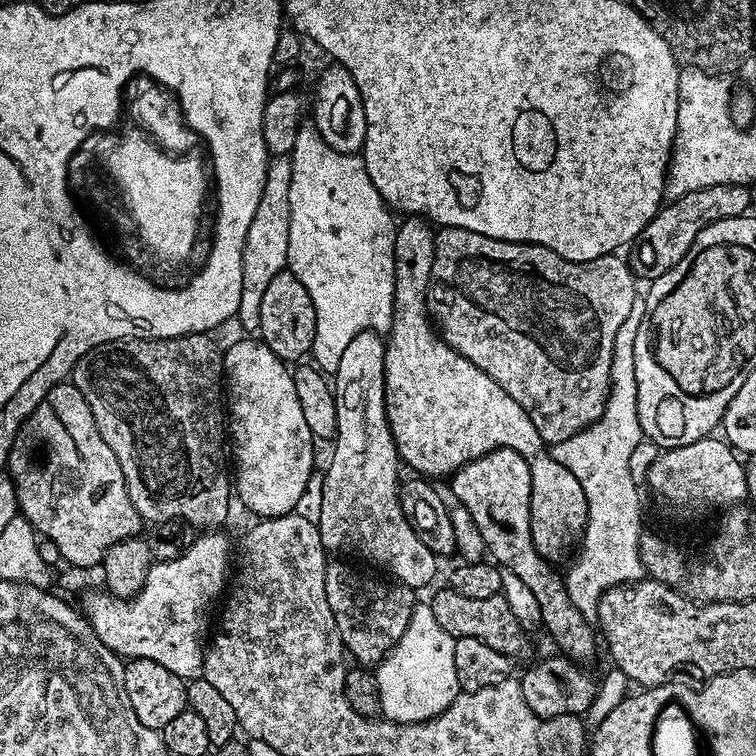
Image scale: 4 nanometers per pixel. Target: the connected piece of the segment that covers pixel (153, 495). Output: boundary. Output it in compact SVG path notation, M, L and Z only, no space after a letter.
M195 332L178 338L165 340L111 340L109 344L98 346L87 352L80 363L72 367L70 383L82 390L82 398L90 406L94 414L94 422L98 426L98 434L106 438L106 446L114 450L114 458L118 458L118 466L122 466L122 474L126 478L126 490L130 500L134 502L134 510L138 510L141 521L149 525L161 524L167 520L185 520L196 530L216 530L228 520L228 507L234 504L234 480L230 475L230 464L224 461L224 420L226 421L226 388L222 348L212 341L211 335Z

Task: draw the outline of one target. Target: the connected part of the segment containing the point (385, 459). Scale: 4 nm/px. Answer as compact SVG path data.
M379 332L354 334L338 361L334 373L336 435L331 445L332 461L320 484L318 527L329 553L345 552L369 560L385 568L393 581L421 590L435 578L438 557L428 548L428 540L415 532L406 522L406 514L402 514L402 461L386 414L385 347L385 337Z

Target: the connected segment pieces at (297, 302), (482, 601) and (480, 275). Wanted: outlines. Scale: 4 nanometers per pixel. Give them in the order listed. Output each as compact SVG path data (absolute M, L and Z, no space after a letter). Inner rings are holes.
M290 271L274 274L270 286L266 286L266 294L262 294L258 329L261 341L277 359L294 364L311 353L316 332L317 314L310 290L306 290L306 286L302 286L302 282L298 282L298 278Z
M444 586L430 597L430 603L438 626L454 638L478 638L478 642L486 642L486 646L509 658L516 658L524 648L524 628L516 617L517 609L502 594L494 598L465 598L452 587Z
M441 227L435 233L436 249L434 250L434 266L432 267L432 281L428 287L428 310L431 319L434 321L435 327L438 329L445 342L452 347L458 354L462 354L470 362L474 362L474 366L478 366L478 370L482 370L494 380L498 382L498 386L502 386L502 390L506 390L506 394L510 394L510 398L514 398L514 402L518 402L518 406L522 406L522 410L526 410L526 414L530 414L530 422L534 422L534 427L538 429L538 434L544 439L545 444L551 446L562 442L566 438L570 438L574 434L578 434L584 428L589 428L593 422L601 416L604 412L604 407L608 401L608 393L612 386L612 379L610 378L610 368L612 366L612 359L614 358L614 342L618 338L620 332L625 331L628 319L632 316L632 307L637 307L638 296L636 300L636 284L638 285L637 277L632 275L632 270L627 259L623 260L623 255L613 254L610 256L603 256L602 258L594 258L585 264L579 264L573 260L562 258L558 254L554 254L554 250L550 250L541 244L515 244L514 242L506 242L505 240L495 240L494 238L486 238L486 234L474 234L474 230L462 230L461 228L446 228Z

